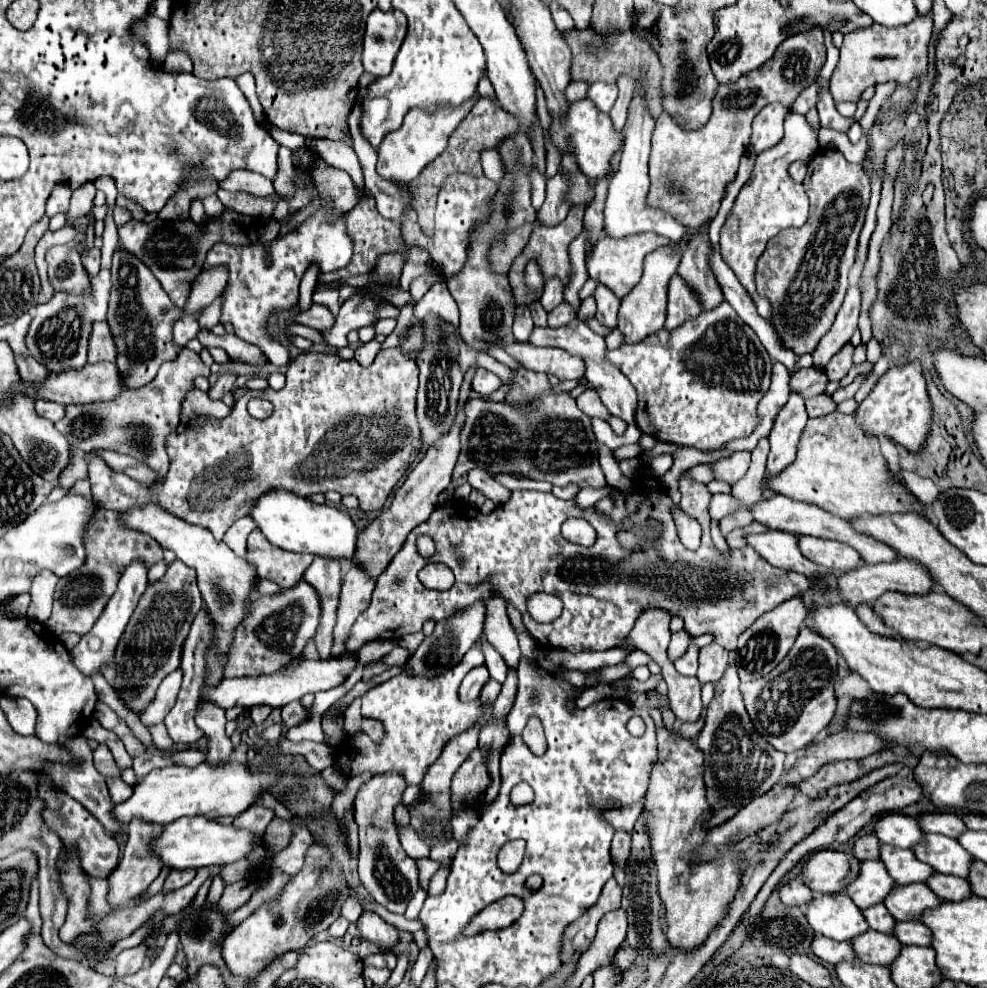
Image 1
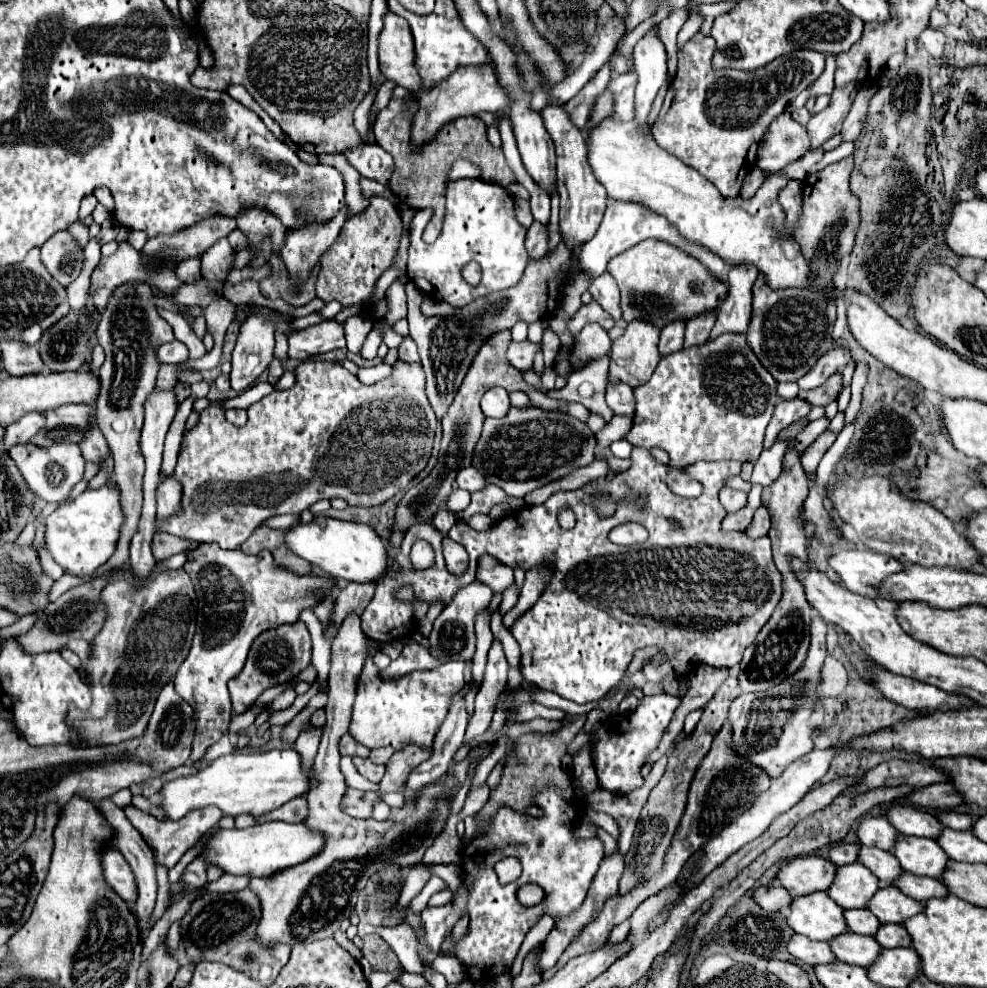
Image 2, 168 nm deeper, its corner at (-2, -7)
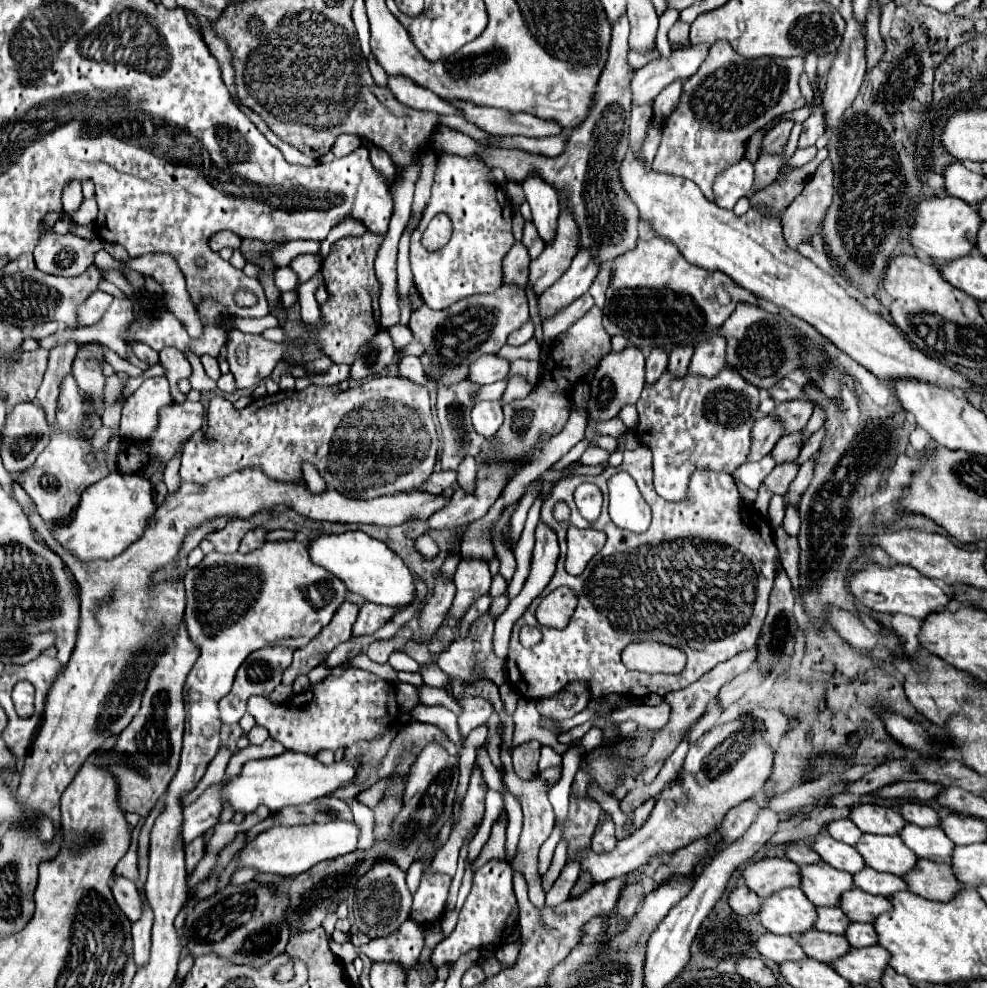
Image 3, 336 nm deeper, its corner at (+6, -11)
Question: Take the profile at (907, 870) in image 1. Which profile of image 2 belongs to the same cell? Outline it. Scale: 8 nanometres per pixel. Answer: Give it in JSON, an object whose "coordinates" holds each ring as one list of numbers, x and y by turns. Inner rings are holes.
{"coordinates":[[861,845,857,853,857,861,873,871,873,875,881,881,881,885,891,885,895,875,901,875,901,867,897,867,897,859,889,851,881,851,877,847,865,847]]}

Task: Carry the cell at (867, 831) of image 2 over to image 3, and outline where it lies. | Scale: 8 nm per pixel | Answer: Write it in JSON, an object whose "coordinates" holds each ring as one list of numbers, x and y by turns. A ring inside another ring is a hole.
{"coordinates":[[841,819,841,821,833,821,827,825,829,835,837,841,843,841,847,845,857,845,857,839,861,839,861,829,855,827,855,823,851,819]]}

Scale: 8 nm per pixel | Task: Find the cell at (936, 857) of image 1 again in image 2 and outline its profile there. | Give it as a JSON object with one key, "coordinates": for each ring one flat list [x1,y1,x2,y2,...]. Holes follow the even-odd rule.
{"coordinates":[[899,835,891,853,897,857,903,871,913,875,927,875,933,879,941,877,941,871,949,859,941,847,937,847,935,839,909,835]]}

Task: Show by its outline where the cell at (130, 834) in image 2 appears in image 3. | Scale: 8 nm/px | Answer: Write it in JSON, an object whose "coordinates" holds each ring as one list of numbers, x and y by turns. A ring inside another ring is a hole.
{"coordinates":[[141,891,143,899,143,913,137,923,133,923,133,947,135,947,135,965,141,967,149,959,149,947,151,947,151,923,153,923,153,911,147,903,145,893]]}

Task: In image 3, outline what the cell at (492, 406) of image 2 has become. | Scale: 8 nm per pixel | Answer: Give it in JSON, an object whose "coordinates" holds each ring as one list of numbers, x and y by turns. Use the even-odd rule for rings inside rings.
{"coordinates":[[477,401,471,411,473,427,477,433,481,433,485,439,493,437,497,429,503,423,503,411,499,401]]}

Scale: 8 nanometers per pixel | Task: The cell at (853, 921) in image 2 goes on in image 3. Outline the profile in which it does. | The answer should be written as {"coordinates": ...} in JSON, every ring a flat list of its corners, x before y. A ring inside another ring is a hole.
{"coordinates":[[817,907,817,931,827,933,845,933,845,927,849,925,849,919,845,919,845,913,839,907]]}

